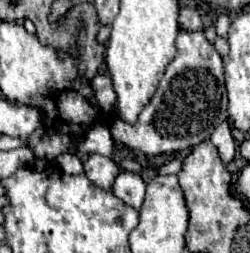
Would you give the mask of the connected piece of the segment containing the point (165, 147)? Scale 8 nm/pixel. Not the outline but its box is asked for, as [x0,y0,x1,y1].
[110,30,228,158]

